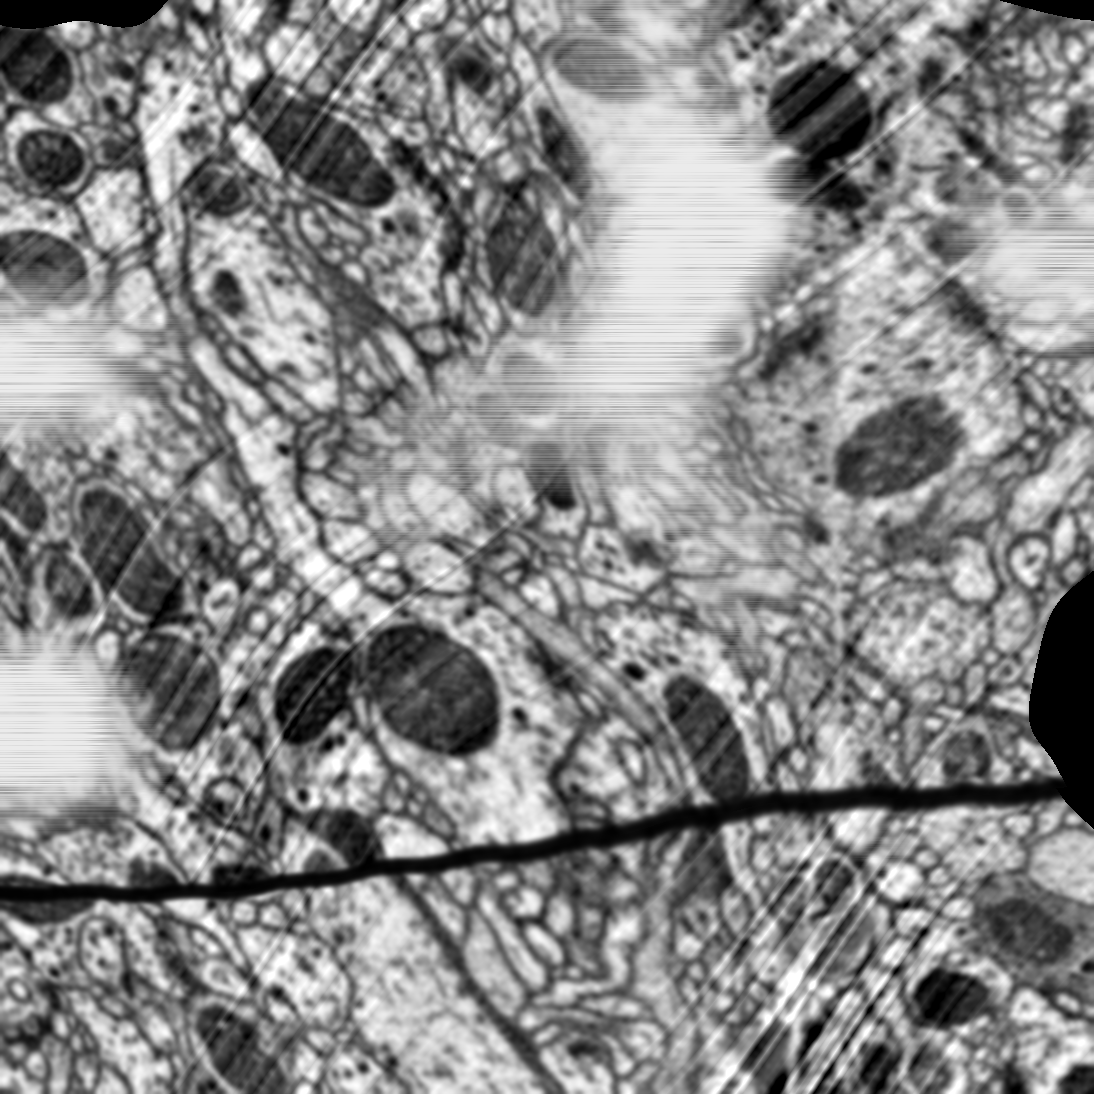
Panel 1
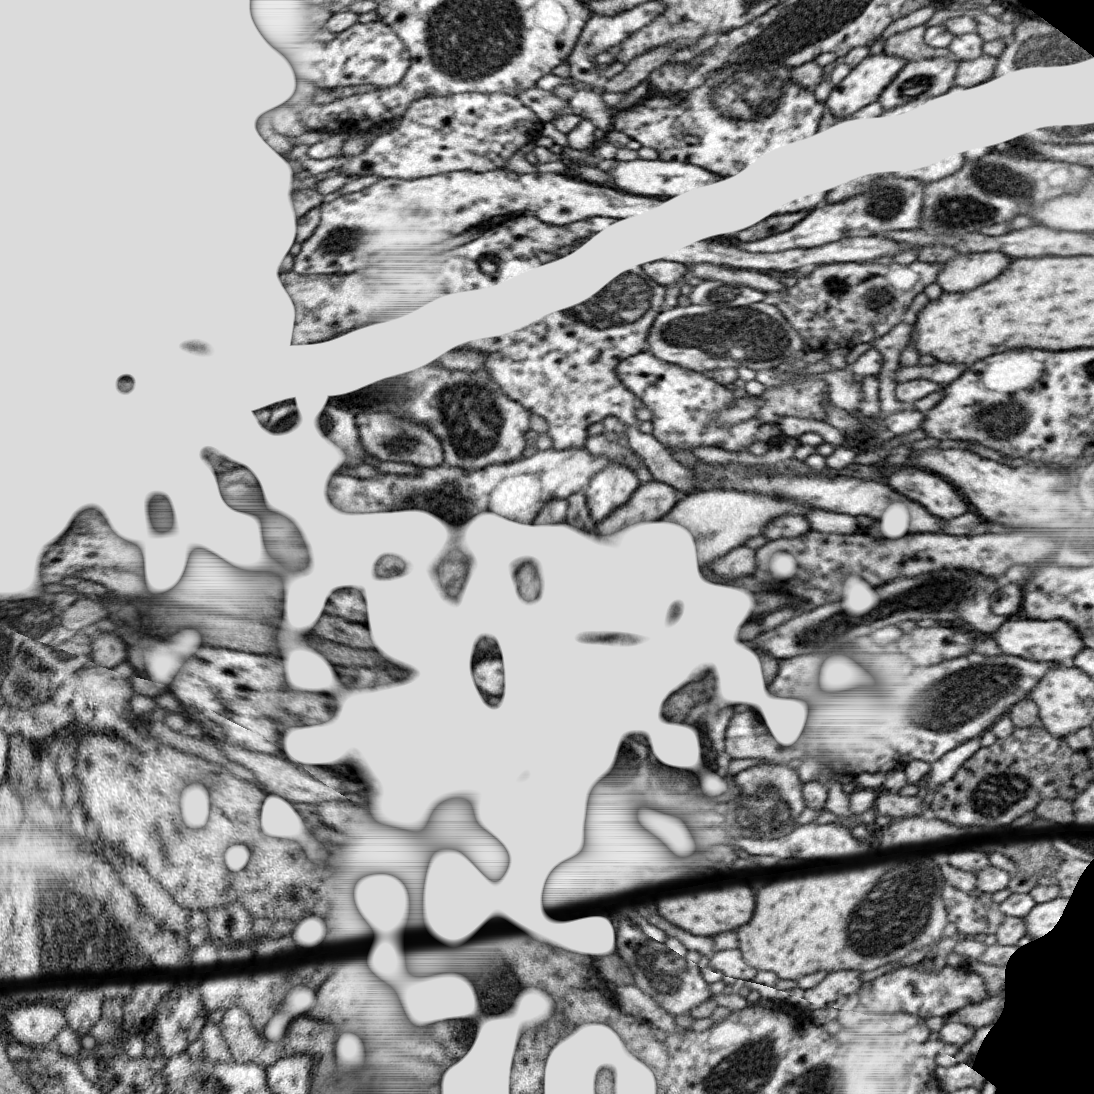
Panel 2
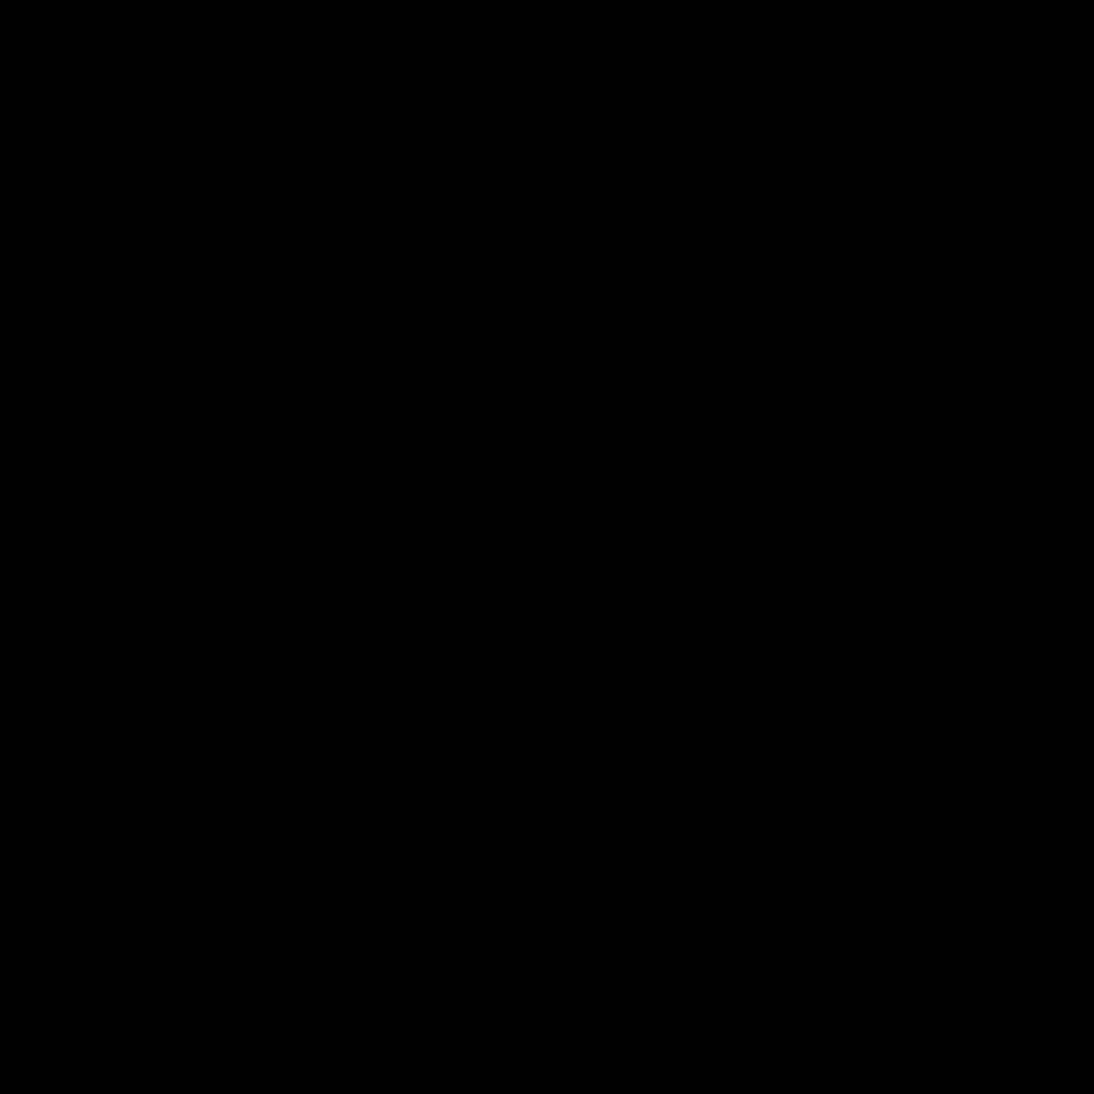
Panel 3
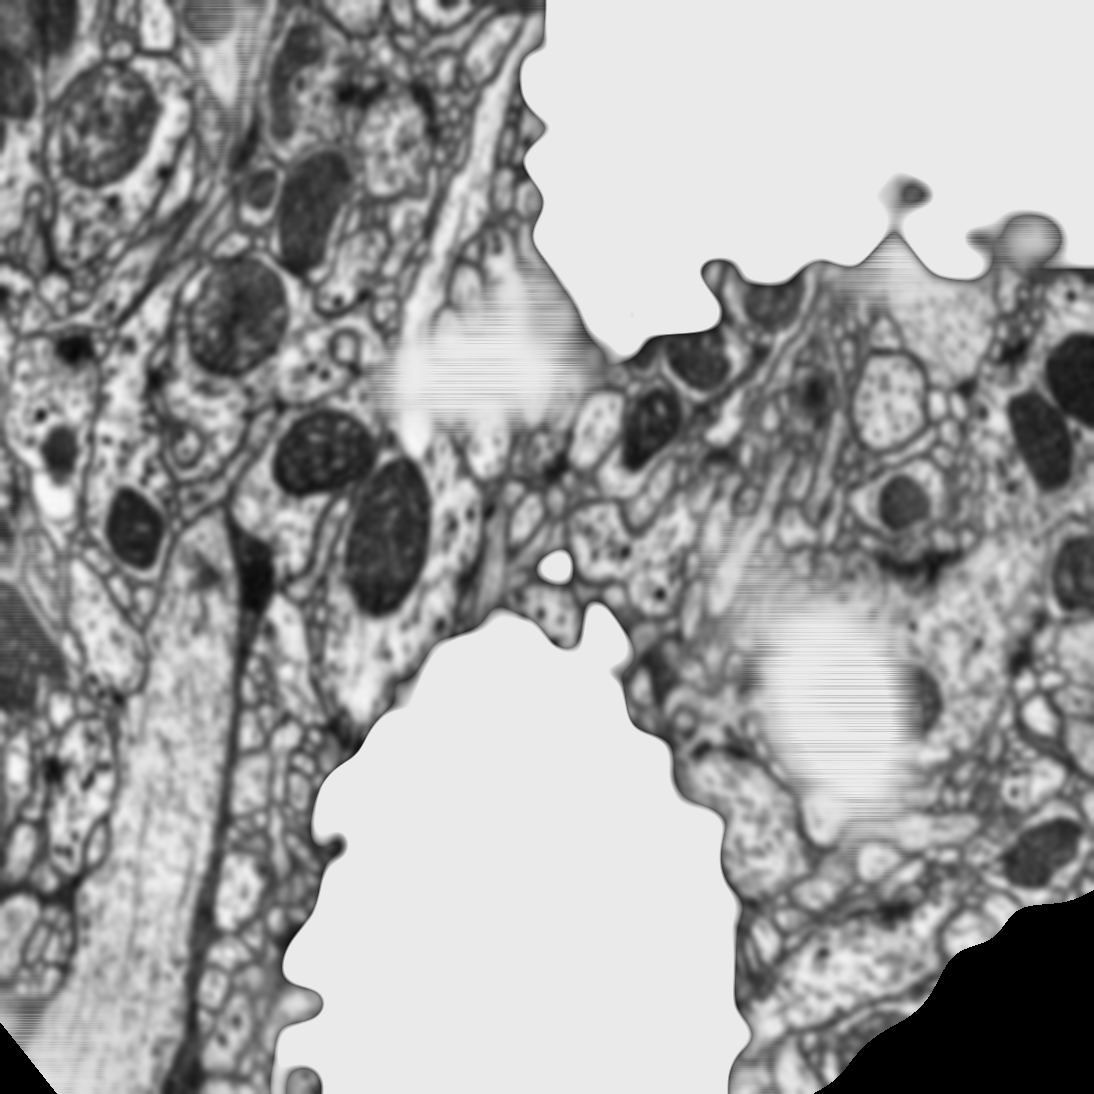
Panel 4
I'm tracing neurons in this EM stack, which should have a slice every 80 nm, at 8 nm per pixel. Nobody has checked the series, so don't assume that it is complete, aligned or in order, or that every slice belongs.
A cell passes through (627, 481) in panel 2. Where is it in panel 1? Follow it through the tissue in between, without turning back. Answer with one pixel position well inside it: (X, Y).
(346, 537)

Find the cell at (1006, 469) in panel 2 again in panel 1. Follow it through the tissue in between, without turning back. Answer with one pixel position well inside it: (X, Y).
(111, 196)

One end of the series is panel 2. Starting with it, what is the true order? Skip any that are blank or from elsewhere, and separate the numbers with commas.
2, 4, 1

